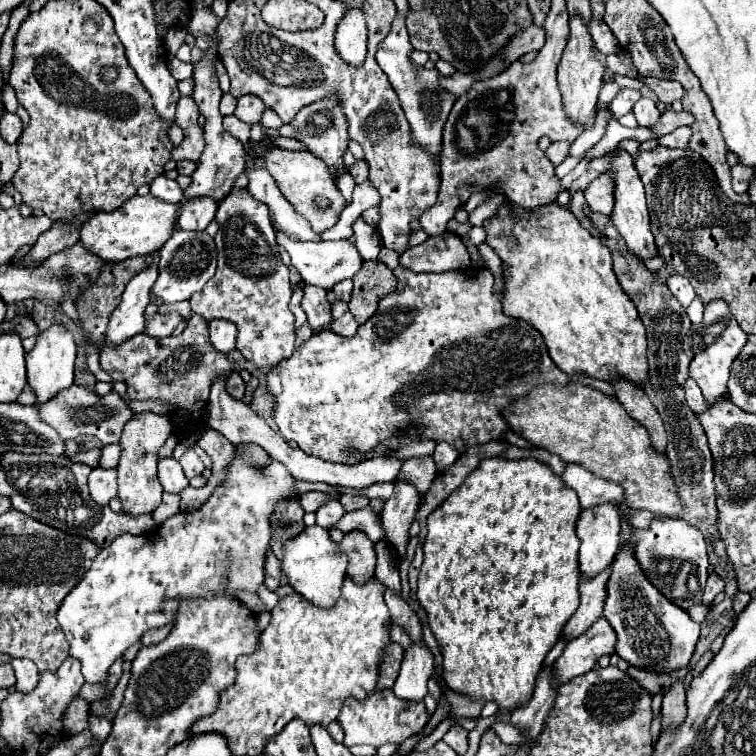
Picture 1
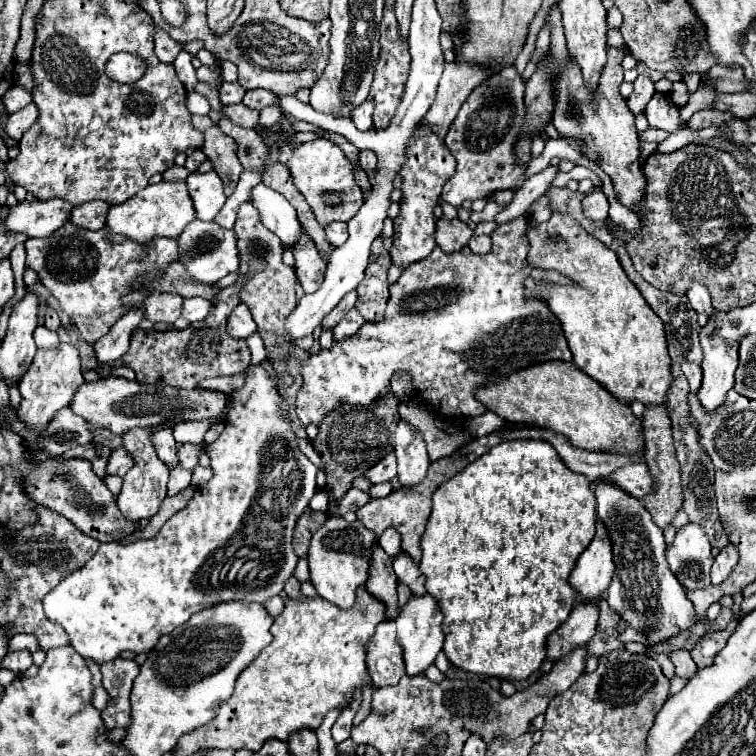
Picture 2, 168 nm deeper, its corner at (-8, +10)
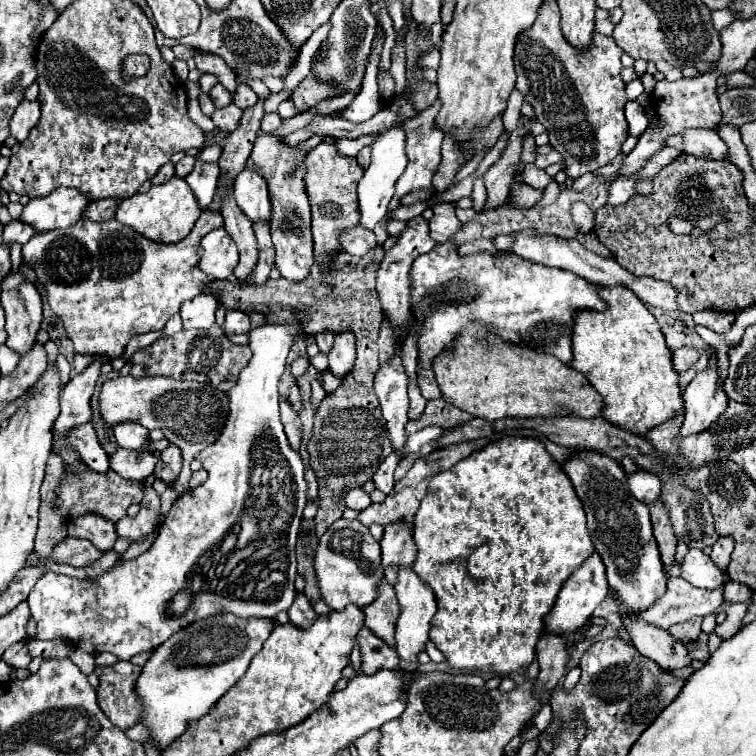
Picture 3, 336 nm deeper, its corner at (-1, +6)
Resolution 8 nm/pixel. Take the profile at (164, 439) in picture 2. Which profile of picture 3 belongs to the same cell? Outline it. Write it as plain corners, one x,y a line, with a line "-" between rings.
125,422
125,424
119,424
117,428
113,428
113,434
115,434
115,440
121,448
129,448
129,450
145,450
151,446
151,438
149,438
149,432
135,424
135,422

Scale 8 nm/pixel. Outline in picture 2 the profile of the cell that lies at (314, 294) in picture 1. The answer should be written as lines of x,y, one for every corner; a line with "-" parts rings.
302,230
304,236
292,246
294,250
294,272
296,278
300,282
300,286
304,288
306,294
316,292
324,280
324,270
326,270
326,260
322,260
322,256
318,254
312,238
306,234
306,230

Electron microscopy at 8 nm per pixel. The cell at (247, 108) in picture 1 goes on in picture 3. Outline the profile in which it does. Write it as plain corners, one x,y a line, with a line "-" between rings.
239,84
237,92
235,92
235,96
233,96
233,102
235,102
241,110
255,106
255,104
257,104
257,100
259,100
259,98
257,98
257,94
255,94
247,84

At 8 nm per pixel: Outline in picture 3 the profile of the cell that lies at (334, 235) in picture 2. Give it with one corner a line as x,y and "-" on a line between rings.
359,226
347,228
347,230
339,232
339,244
345,252
349,252
353,256
363,256
375,246
375,234
369,230
363,230

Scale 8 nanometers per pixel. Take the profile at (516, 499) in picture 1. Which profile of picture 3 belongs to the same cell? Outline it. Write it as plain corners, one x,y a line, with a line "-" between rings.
509,436
509,438
495,440
495,442
487,444
485,448
481,448
481,452
473,452
467,460
461,460
459,464
455,464
455,468
451,468
447,472
439,472
431,480
429,490
427,490
425,498
421,500
421,506
415,514
413,540
417,546
417,560
413,564
413,570
425,584
431,586
431,590
435,592
435,598
437,598
437,614
431,620
431,632
429,632
431,642
445,654
451,668
455,668
455,670
491,670
495,674
519,672
535,660
535,644
541,638
541,634
545,632
545,616
551,612
551,608
557,600
559,588
571,576
571,572
577,570
581,566
581,562
587,556
591,556
591,552
595,550
591,536
587,532
583,504
581,504
569,476
551,458
551,454
545,450
541,440
521,438
521,436

